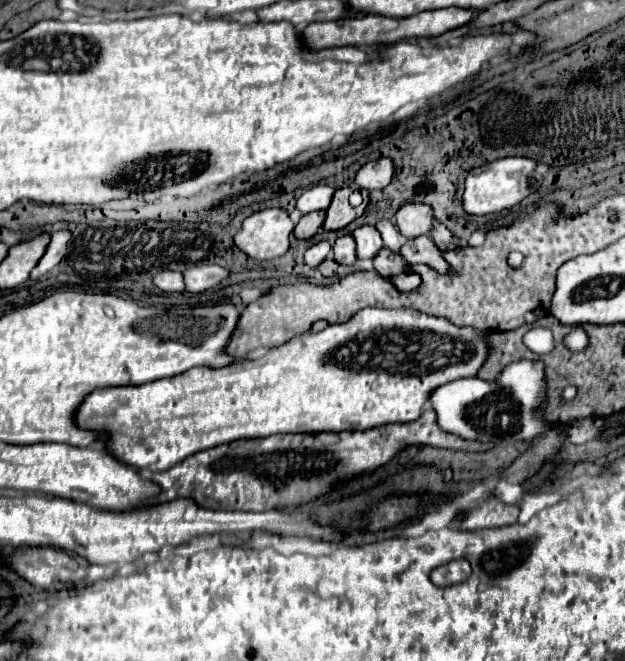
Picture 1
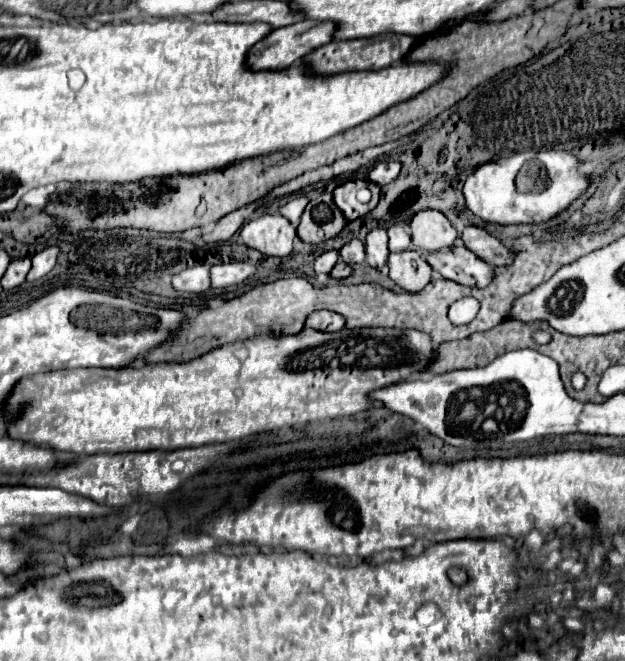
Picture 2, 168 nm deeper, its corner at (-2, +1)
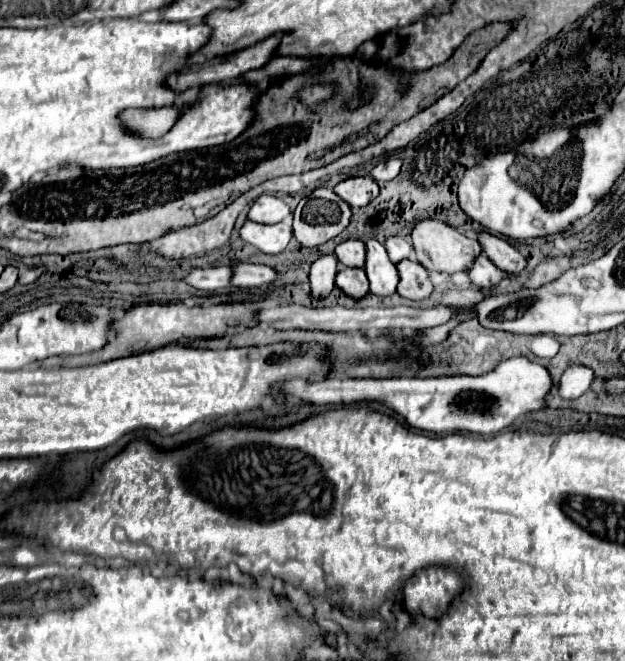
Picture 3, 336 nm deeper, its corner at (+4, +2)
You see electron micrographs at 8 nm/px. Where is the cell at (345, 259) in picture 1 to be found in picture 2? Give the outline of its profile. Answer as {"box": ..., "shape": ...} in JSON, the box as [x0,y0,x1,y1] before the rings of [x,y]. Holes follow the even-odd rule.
{"box":[340,240,364,264],"shape":[[[350,240],[348,244],[342,246],[340,256],[346,264],[360,264],[364,262],[364,242],[362,240]]]}

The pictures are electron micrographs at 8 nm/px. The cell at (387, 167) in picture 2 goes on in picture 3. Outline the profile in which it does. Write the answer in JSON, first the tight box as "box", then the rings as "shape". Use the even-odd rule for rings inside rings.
{"box":[372,157,402,183],"shape":[[[390,157],[390,159],[386,159],[386,161],[380,161],[380,163],[372,169],[372,177],[374,177],[378,183],[392,181],[392,179],[400,173],[400,167],[402,167],[402,159]]]}

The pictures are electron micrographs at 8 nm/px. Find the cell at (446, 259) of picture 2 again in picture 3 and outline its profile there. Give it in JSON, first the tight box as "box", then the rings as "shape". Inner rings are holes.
{"box":[468,253,508,287],"shape":[[[484,253],[474,261],[474,267],[470,267],[468,271],[468,277],[472,279],[474,285],[478,287],[498,287],[506,277],[508,273],[500,271]]]}

